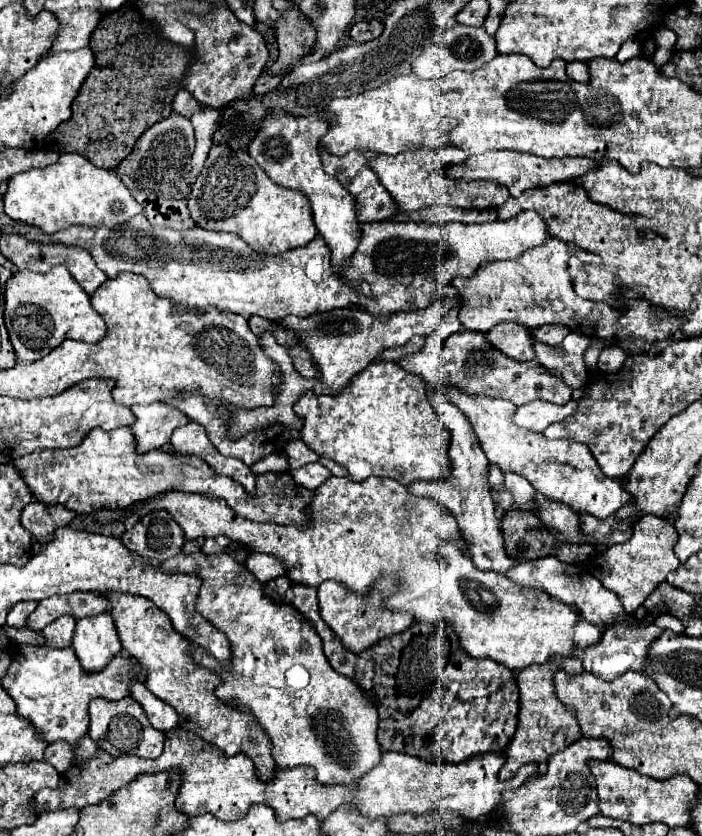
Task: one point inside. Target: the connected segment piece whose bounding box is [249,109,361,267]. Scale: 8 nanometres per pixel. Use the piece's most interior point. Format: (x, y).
(285, 146)

